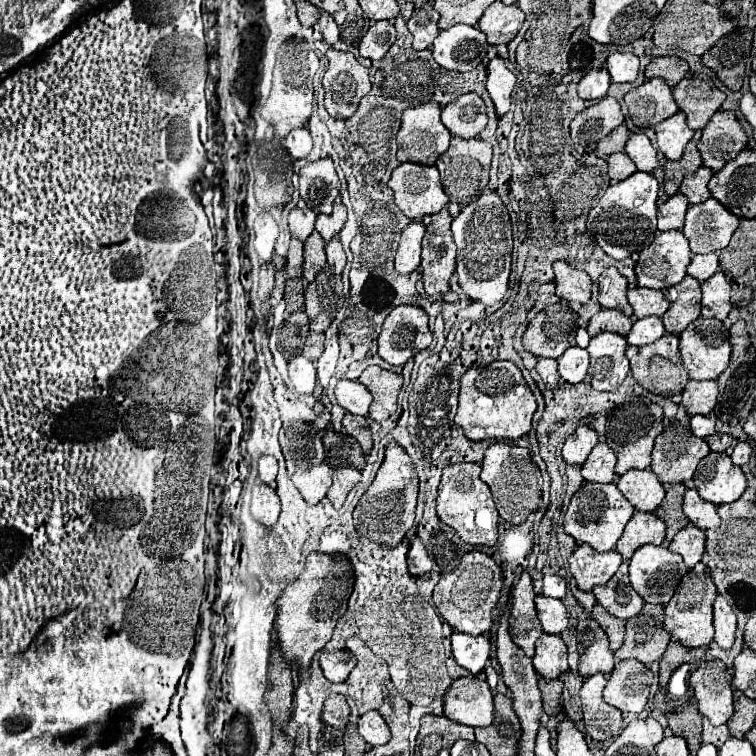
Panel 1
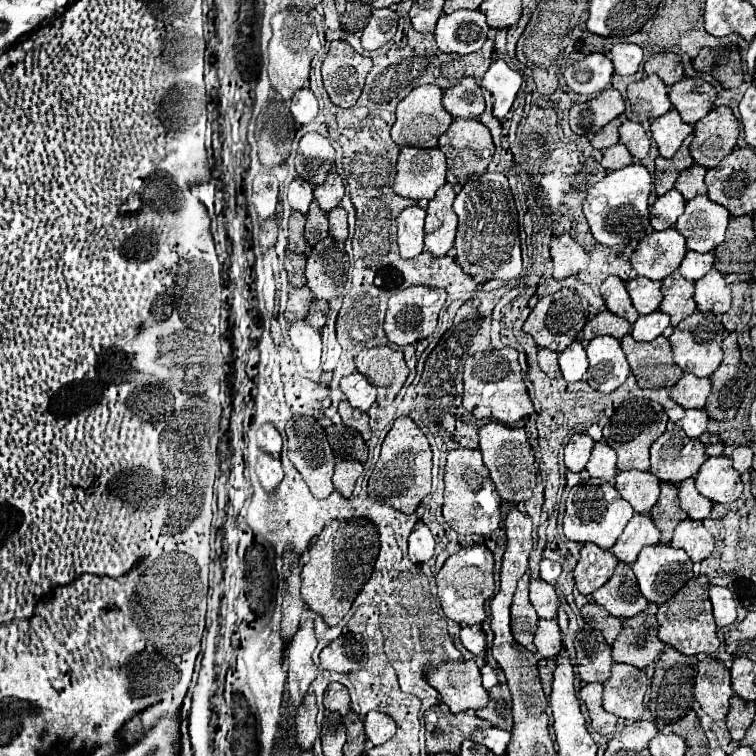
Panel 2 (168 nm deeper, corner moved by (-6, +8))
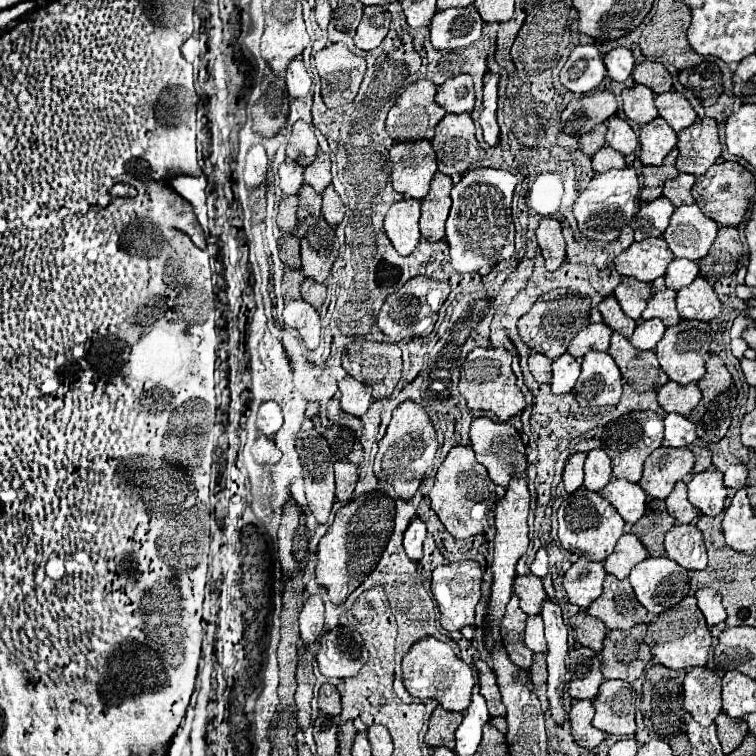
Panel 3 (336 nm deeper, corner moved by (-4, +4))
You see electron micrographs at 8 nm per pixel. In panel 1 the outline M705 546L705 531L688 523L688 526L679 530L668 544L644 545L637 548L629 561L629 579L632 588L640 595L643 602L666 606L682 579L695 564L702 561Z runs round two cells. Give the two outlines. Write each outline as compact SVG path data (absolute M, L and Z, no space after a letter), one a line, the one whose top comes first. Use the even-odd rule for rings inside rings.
M688 523L686 528L679 530L674 535L674 539L667 544L669 550L682 557L689 569L694 568L695 564L702 561L703 555L705 555L705 546L705 531L696 528L691 523Z
M667 544L641 546L634 551L629 561L629 579L632 588L643 602L650 605L666 606L688 572L690 569L682 557L669 550Z

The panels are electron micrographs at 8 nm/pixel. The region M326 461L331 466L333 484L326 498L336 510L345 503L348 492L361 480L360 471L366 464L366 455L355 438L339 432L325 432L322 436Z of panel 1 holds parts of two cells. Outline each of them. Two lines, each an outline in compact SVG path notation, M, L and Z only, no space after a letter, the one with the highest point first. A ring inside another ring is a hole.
M326 431L322 436L322 440L326 461L332 470L340 468L363 470L367 456L358 445L358 441L355 441L355 438L339 432Z
M340 468L332 470L333 484L330 486L326 498L330 500L336 510L345 503L348 492L361 480L361 473L355 468Z

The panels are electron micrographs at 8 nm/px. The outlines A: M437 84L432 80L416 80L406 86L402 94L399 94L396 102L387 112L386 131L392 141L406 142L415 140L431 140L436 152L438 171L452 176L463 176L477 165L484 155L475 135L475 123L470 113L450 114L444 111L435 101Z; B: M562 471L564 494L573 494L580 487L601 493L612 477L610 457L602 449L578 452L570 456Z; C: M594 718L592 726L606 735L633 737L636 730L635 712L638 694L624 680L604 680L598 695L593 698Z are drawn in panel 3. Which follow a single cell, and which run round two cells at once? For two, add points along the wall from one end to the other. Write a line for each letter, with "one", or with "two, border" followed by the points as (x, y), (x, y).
A: two, border (447, 113), (435, 125), (431, 141)
B: two, border (587, 453), (582, 467), (584, 476), (583, 486)
C: one

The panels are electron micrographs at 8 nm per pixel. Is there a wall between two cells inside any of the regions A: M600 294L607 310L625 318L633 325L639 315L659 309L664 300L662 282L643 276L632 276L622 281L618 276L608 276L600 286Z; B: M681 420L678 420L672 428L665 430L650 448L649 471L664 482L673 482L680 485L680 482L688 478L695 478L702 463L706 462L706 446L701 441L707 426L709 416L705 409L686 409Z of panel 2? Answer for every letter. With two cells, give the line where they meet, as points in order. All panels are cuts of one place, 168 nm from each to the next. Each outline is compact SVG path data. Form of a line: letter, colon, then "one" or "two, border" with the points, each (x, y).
A: two, border (625, 281), (625, 290), (638, 315)
B: two, border (676, 425), (690, 437), (700, 439)

